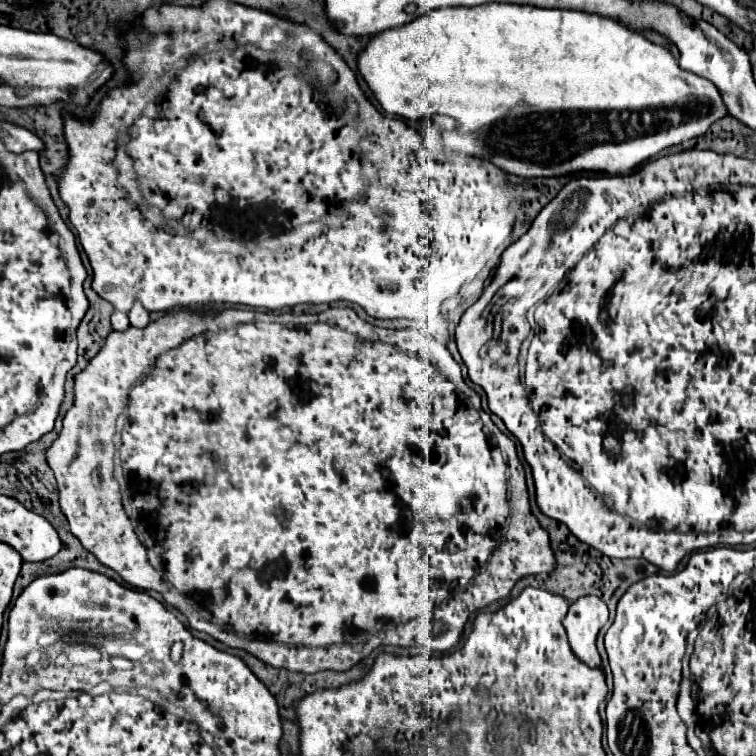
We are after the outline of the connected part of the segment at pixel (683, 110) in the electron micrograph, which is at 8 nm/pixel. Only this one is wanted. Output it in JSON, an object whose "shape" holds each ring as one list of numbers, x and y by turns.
{"shape":[[486,2,478,6,458,6,458,8,440,8,432,10,404,26,384,30,376,38,368,42,364,52,358,56,358,68,368,86,372,88,374,96,378,98,380,106,388,114,396,114,408,120,428,120,434,114,448,114,458,120,458,128,454,132,446,134,444,144,450,150,458,150,462,154,472,154,480,156,484,160,490,160,492,164,524,176,524,178,546,178,546,176,562,176,578,170,600,170,608,174,626,174,638,164,646,162,660,150,668,146,682,144,690,138,702,136,712,122,718,118,726,116,728,110,714,88,708,80,684,72,680,68,678,60,662,46,652,44,646,40,642,34,632,32,624,28,622,24,602,18,596,14,586,14,586,12,576,12,576,10,564,10,564,8,542,8,542,6,532,6,532,4,508,4,508,2]]}

